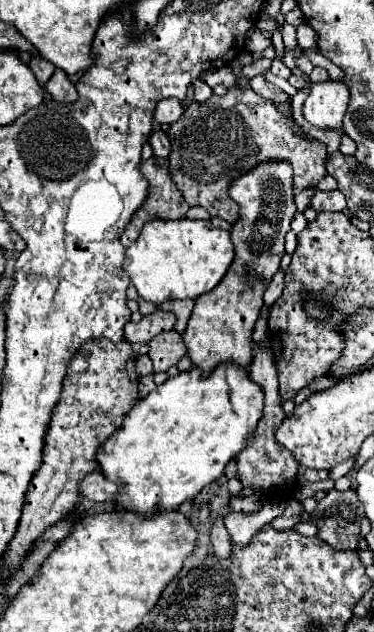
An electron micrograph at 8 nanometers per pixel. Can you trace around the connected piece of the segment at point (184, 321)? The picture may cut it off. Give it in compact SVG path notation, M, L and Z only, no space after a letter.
M192 299L170 300L164 302L164 304L158 305L158 309L174 312L177 317L176 324L174 324L174 330L176 330L178 334L182 334L182 332L186 330L194 305L195 301Z

